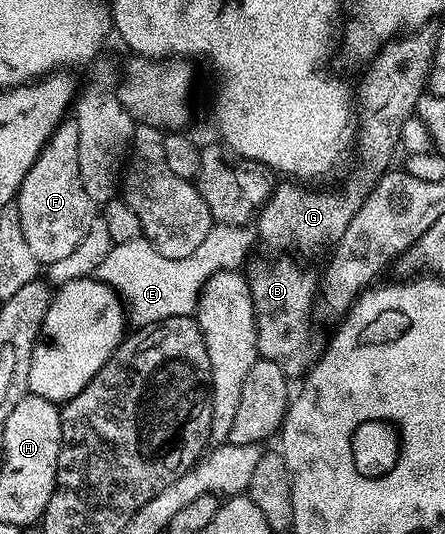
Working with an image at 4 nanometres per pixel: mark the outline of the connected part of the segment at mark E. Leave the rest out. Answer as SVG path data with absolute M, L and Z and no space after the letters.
M216 223L193 253L182 259L170 259L159 253L142 235L138 239L130 239L130 243L113 245L106 259L98 263L94 276L120 294L131 324L133 321L140 325L136 327L157 325L171 317L193 316L206 279L223 269L239 270L252 244L255 246L257 241L255 228Z

